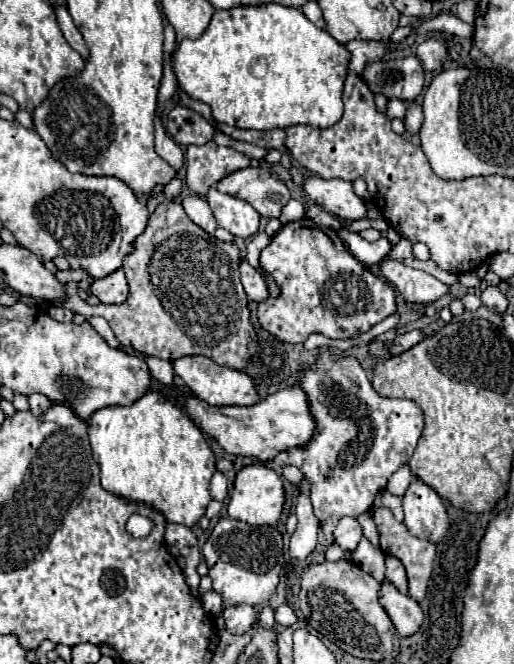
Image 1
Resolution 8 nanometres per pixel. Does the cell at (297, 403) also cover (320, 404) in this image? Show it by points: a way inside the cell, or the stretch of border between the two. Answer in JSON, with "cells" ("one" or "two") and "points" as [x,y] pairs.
{"cells":"two","points":[[273,461],[285,450],[307,445],[315,433],[317,422],[315,422],[310,411],[309,396],[306,395],[305,390],[299,384]]}

